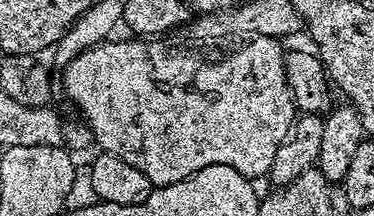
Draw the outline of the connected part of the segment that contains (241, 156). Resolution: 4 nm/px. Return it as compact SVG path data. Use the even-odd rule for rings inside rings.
M256 35L254 47L246 47L242 55L234 55L234 59L226 59L222 67L206 67L206 63L198 63L198 59L190 59L190 55L174 55L174 51L162 51L162 41L147 41L142 37L126 38L130 39L122 39L119 43L105 41L88 48L75 57L60 75L67 97L82 110L82 115L86 118L95 141L102 146L99 148L105 154L120 157L120 161L128 161L132 169L140 169L140 173L144 173L144 177L148 177L148 181L154 187L167 187L176 181L184 181L200 169L208 169L208 165L228 165L251 181L257 180L257 175L269 176L272 157L276 157L276 149L280 149L280 145L288 137L288 129L296 118L296 99L286 77L284 48L282 49L278 44L281 42L275 36Z

